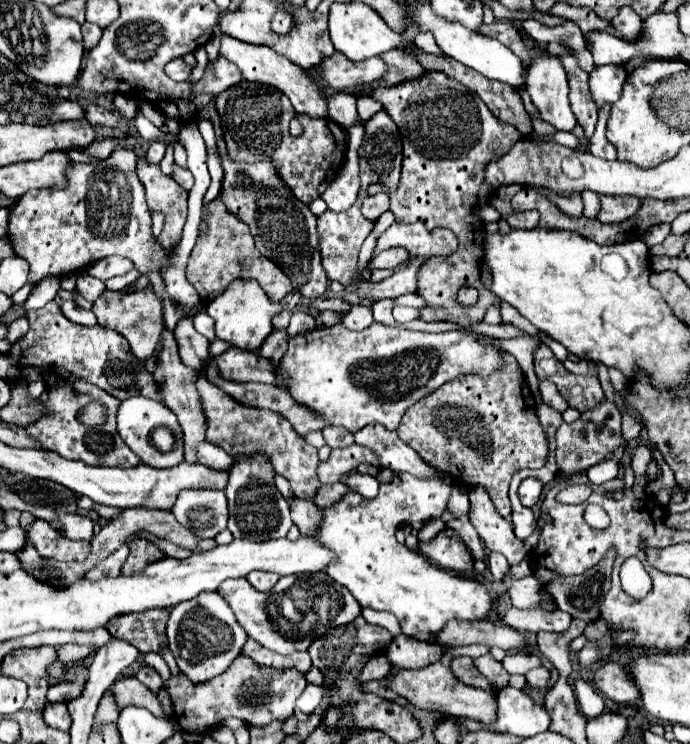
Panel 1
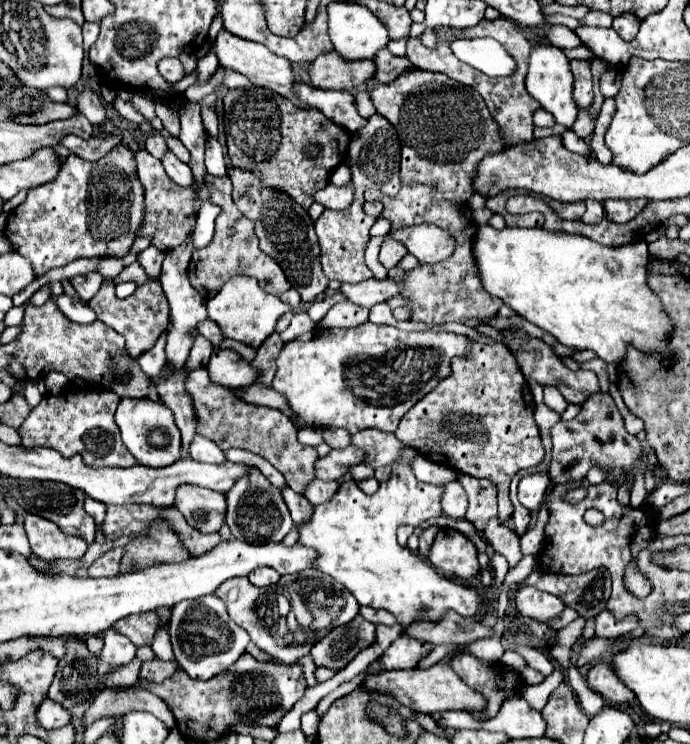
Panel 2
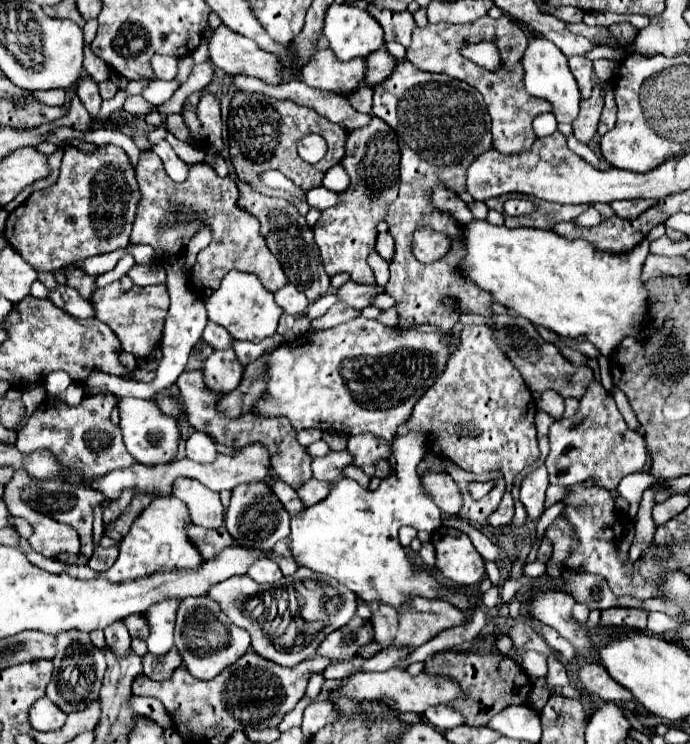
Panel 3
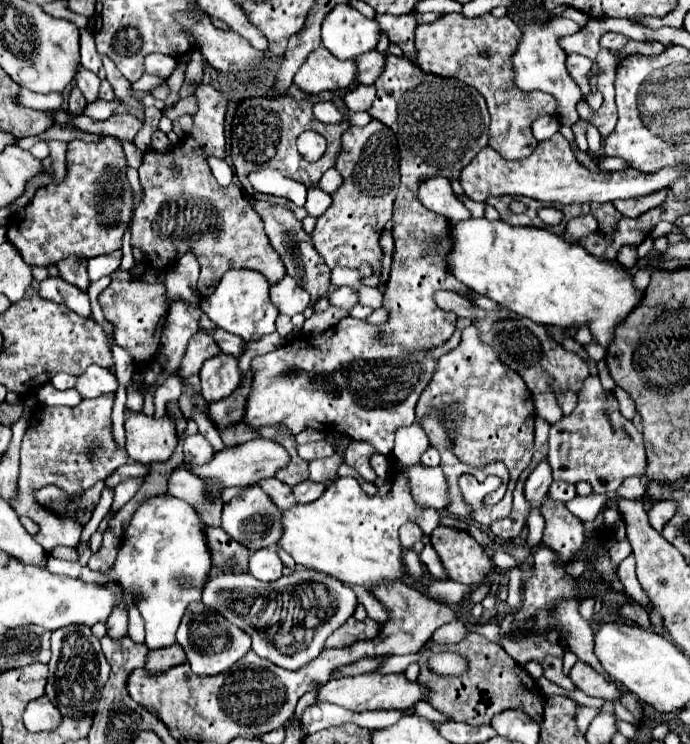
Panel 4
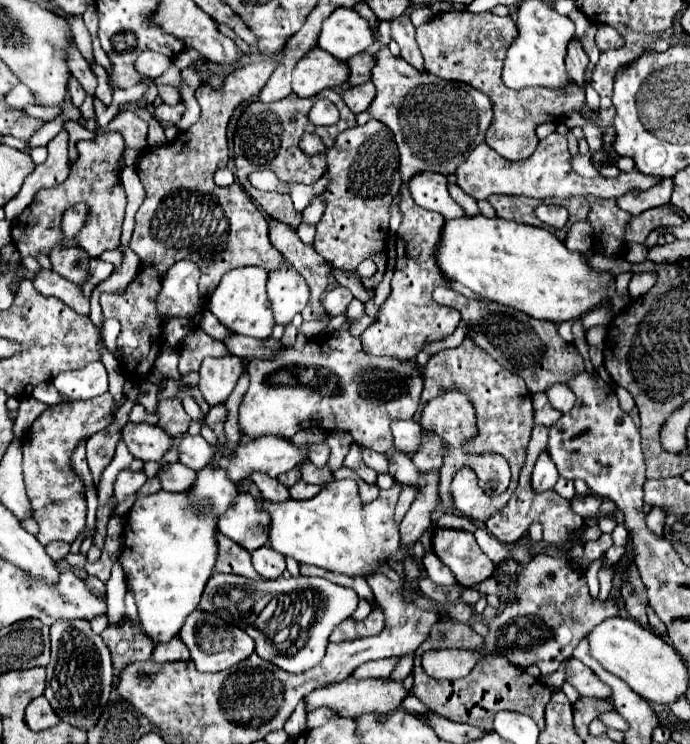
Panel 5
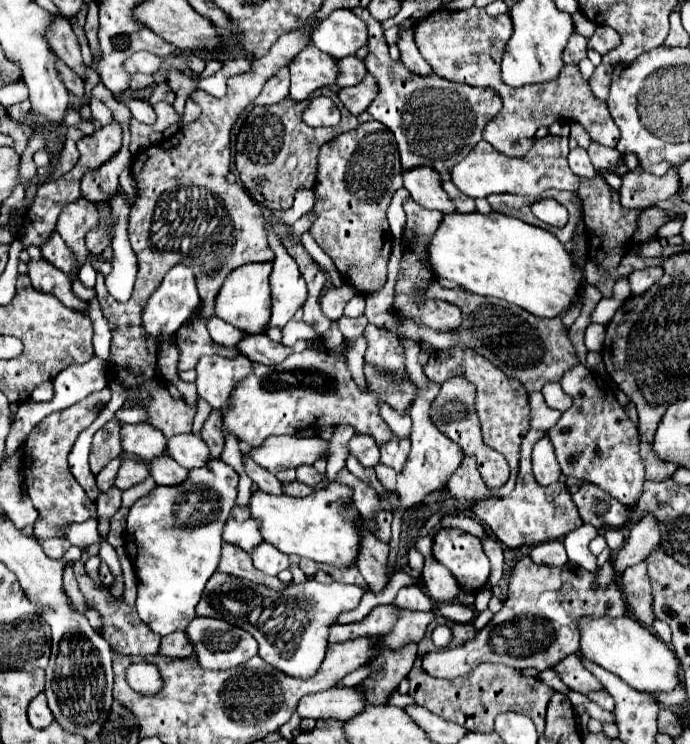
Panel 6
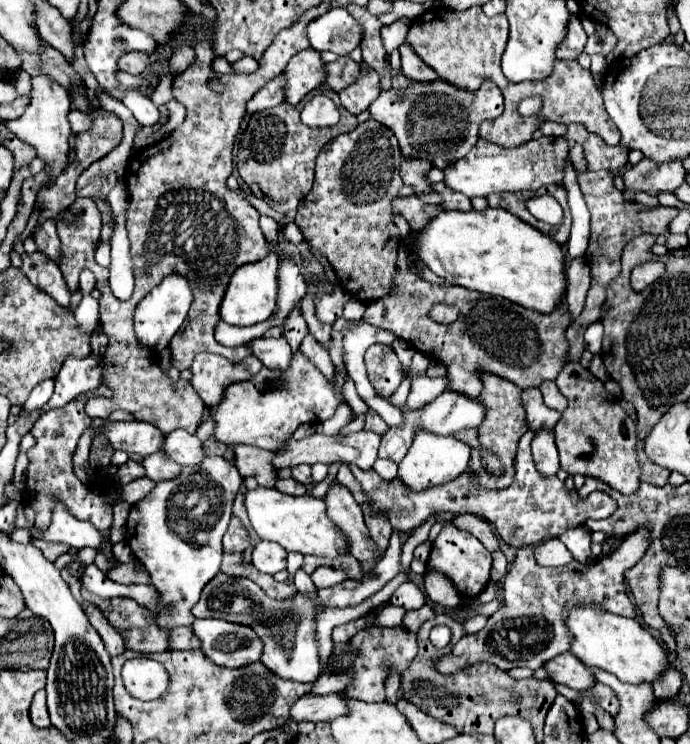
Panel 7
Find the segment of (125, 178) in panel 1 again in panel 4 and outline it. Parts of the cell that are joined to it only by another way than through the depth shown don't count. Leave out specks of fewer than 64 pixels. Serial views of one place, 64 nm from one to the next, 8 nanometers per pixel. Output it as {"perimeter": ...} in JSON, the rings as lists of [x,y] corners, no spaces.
{"perimeter":[[[104,136],[102,140],[90,142],[90,144],[70,142],[66,168],[68,168],[68,174],[64,182],[40,188],[32,198],[32,202],[22,210],[18,210],[16,214],[12,214],[8,220],[8,240],[16,246],[16,250],[20,252],[26,264],[48,266],[72,254],[94,258],[102,254],[112,254],[122,246],[122,234],[126,230],[126,224],[130,220],[130,210],[132,210],[132,192],[126,180],[128,166],[126,166],[122,142],[116,136]]]}

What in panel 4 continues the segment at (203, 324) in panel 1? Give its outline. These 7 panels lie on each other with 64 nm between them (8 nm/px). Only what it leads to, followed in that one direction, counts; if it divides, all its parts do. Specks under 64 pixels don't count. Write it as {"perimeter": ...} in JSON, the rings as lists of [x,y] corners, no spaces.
{"perimeter":[[[216,330],[216,332],[210,332],[210,336],[216,340],[216,344],[220,346],[220,350],[224,354],[232,354],[232,356],[240,358],[244,354],[244,350],[246,350],[246,342],[240,336],[232,336],[230,332]]]}

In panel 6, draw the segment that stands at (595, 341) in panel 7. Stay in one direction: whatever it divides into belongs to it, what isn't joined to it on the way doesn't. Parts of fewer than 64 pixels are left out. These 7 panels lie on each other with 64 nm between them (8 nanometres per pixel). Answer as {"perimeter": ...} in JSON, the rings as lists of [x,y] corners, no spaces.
{"perimeter":[[[590,324],[586,328],[586,348],[590,352],[600,352],[604,342],[604,326],[602,324]]]}

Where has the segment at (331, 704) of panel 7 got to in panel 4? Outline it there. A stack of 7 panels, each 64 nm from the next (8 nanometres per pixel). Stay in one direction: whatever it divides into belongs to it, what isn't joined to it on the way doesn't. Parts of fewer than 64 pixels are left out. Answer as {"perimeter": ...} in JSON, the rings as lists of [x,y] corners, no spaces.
{"perimeter":[[[360,674],[360,676],[344,676],[330,680],[324,684],[318,694],[316,702],[330,702],[338,704],[342,708],[354,710],[354,712],[364,712],[364,710],[408,710],[414,706],[414,702],[424,700],[426,690],[418,686],[418,682],[408,682],[404,674]]]}

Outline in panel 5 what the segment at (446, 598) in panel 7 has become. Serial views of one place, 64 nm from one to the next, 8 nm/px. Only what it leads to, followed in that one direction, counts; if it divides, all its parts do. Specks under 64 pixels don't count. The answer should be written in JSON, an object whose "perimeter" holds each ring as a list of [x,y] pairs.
{"perimeter":[[[432,550],[424,554],[422,566],[424,566],[426,576],[428,576],[436,586],[444,586],[444,588],[450,590],[450,588],[456,584],[452,572],[448,572],[448,568],[444,568],[444,564],[440,564],[438,556],[436,556]]]}

